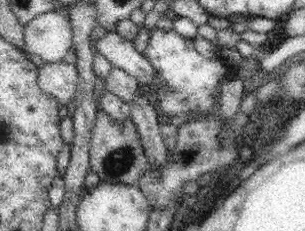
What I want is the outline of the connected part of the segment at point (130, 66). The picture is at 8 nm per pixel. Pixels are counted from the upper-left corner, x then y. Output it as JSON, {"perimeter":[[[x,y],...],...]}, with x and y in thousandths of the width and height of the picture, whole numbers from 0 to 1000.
{"perimeter":[[[377,134],[354,139],[334,169],[318,169],[305,186],[305,216],[348,251],[367,290],[436,325],[466,377],[505,359],[505,294],[492,290],[482,251],[439,216],[433,186]]]}

